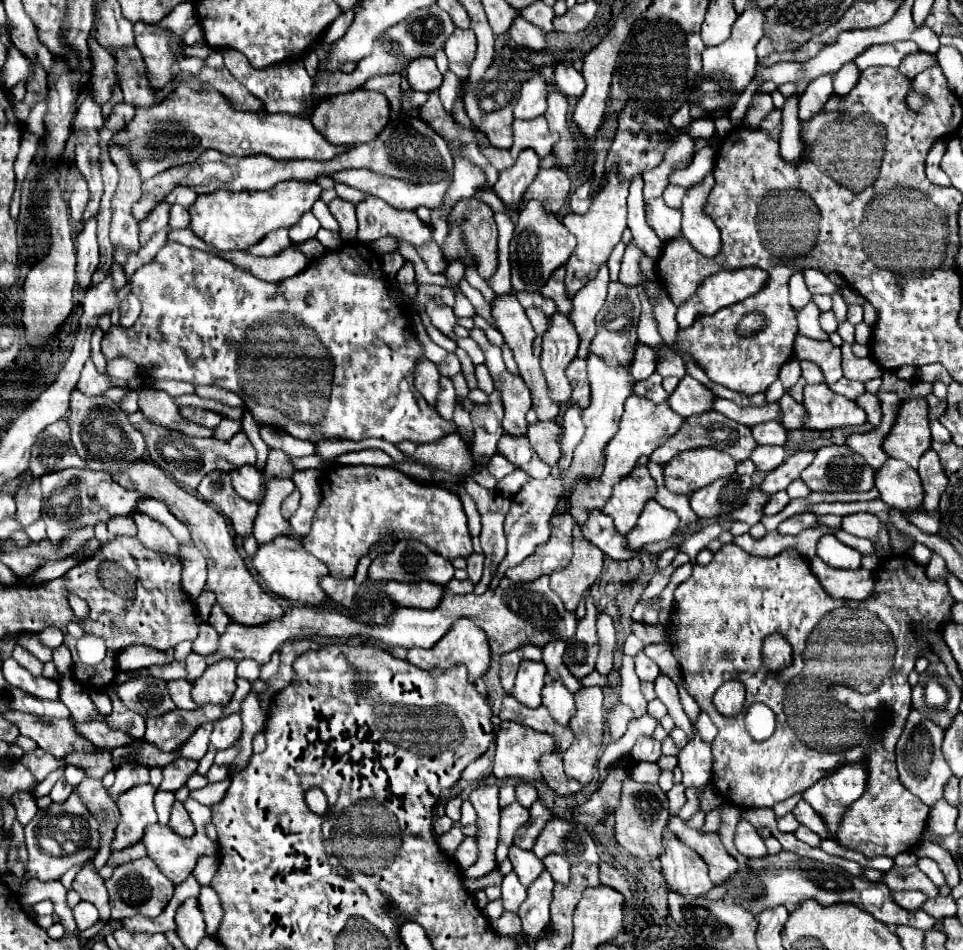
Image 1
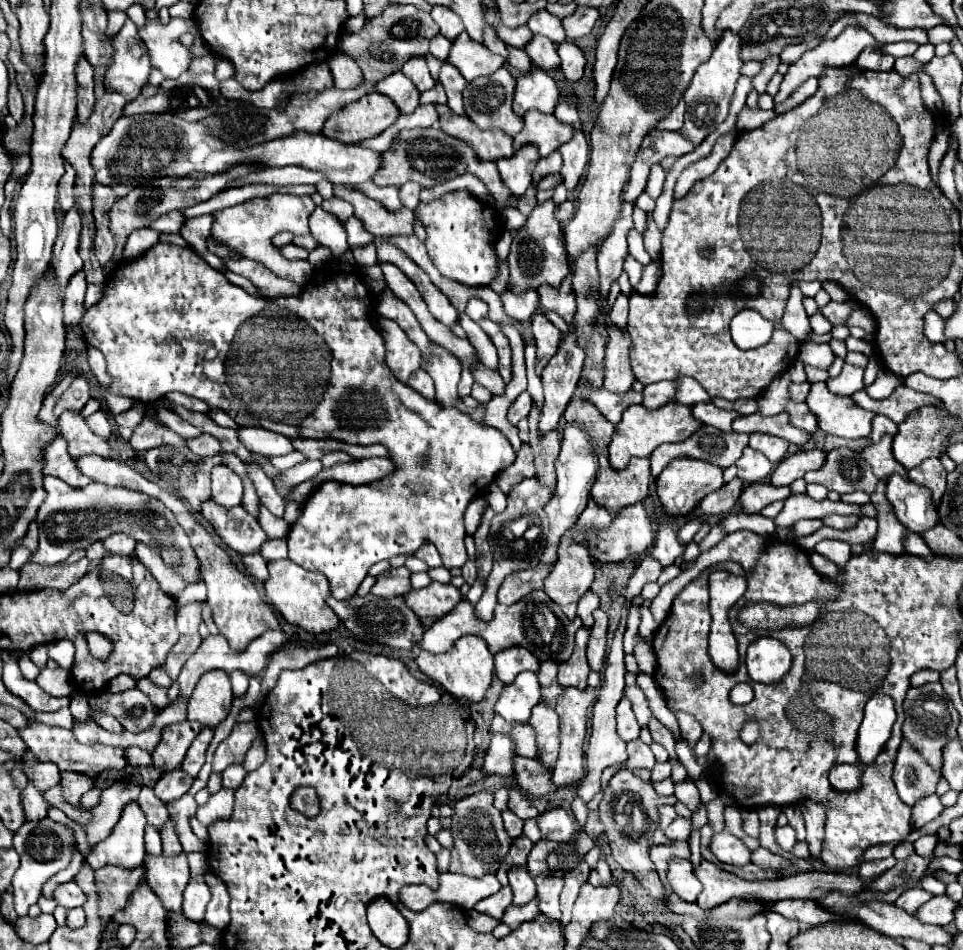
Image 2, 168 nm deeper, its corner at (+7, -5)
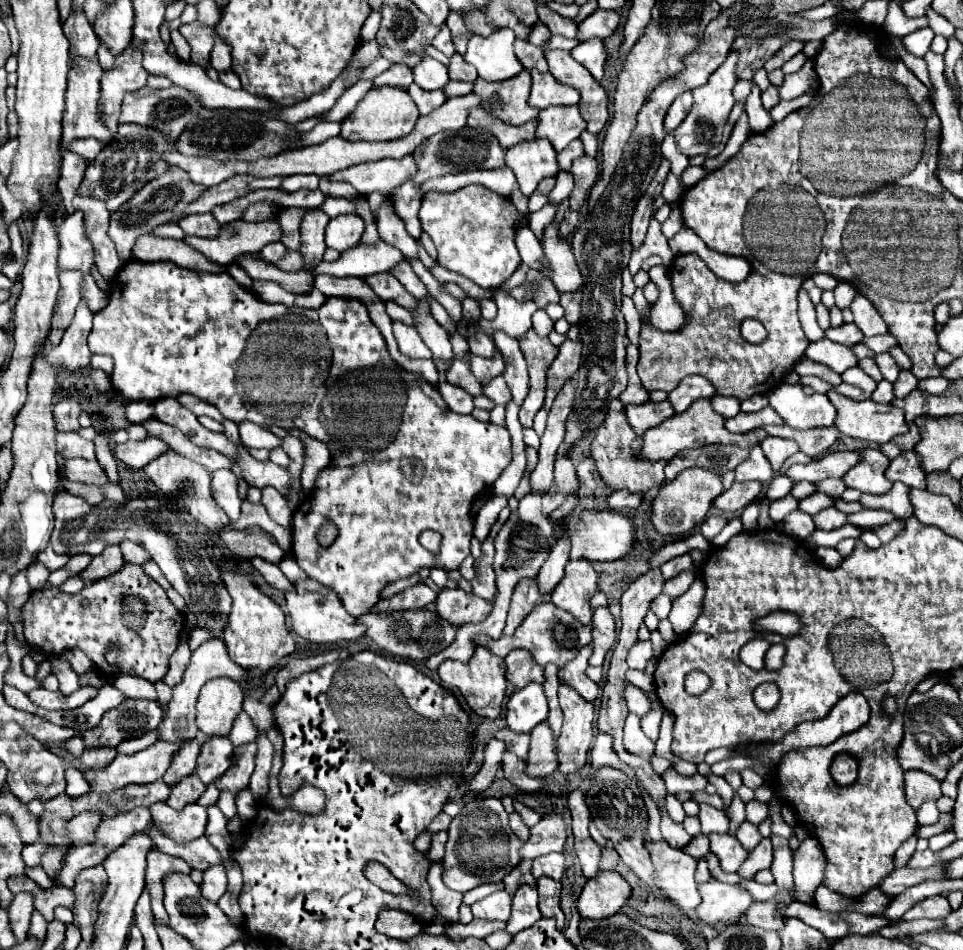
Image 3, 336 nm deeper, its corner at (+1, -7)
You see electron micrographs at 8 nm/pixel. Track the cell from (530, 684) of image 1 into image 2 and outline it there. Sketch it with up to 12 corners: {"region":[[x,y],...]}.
{"region":[[533,672],[507,684],[495,712],[507,722],[529,722],[541,702]]}

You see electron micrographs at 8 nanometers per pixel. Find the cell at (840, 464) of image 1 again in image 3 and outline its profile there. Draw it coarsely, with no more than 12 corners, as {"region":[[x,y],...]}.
{"region":[[861,450],[861,460],[843,482],[865,494],[883,494],[891,482],[883,476],[887,456]]}

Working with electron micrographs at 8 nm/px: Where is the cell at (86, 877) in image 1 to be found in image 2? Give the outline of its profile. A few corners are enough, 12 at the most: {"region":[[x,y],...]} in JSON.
{"region":[[71,880],[53,892],[59,906],[83,906],[87,896]]}

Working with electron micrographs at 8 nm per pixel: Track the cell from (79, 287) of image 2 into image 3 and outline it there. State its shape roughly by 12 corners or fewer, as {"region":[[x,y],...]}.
{"region":[[81,300],[51,364],[67,370],[89,366],[87,336],[93,312]]}

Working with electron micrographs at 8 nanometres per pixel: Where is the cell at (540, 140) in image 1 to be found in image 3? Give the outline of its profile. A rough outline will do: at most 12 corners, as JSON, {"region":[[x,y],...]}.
{"region":[[577,106],[539,112],[535,138],[555,152],[585,130]]}

